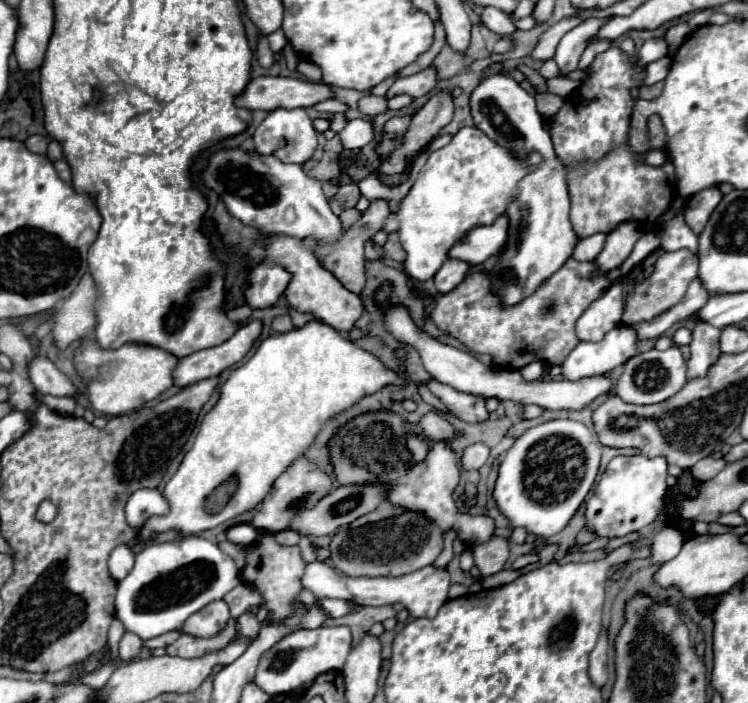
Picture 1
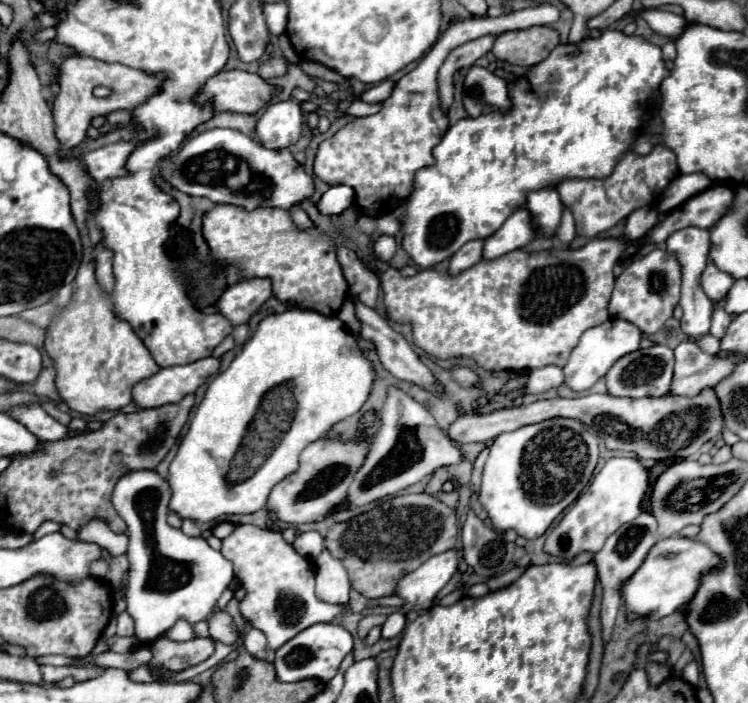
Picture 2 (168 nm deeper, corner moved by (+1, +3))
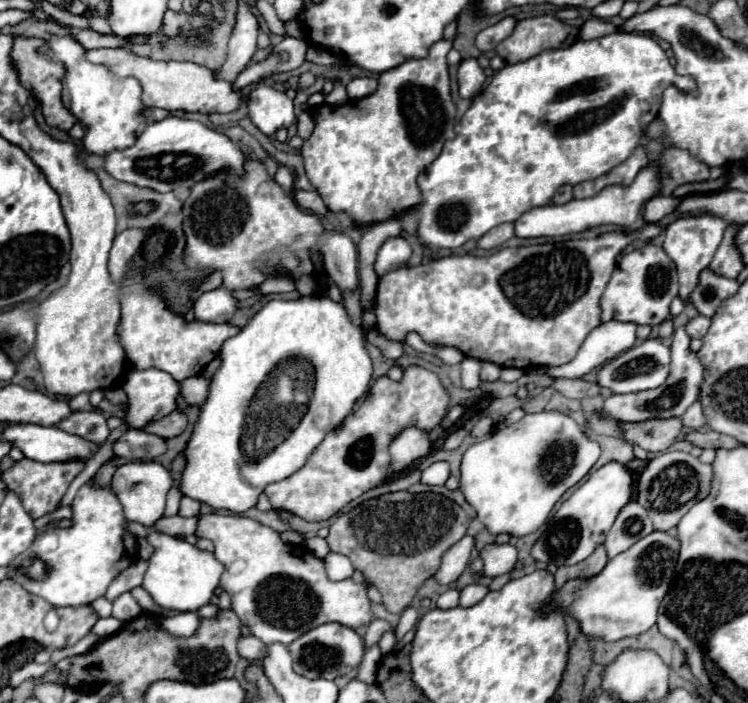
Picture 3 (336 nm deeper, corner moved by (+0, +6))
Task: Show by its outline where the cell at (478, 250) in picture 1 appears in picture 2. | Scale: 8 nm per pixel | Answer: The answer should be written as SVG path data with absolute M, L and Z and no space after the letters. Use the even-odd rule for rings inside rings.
M526 208L516 210L498 232L484 240L484 258L498 258L512 250L524 248L536 238L536 228L532 228L532 216Z

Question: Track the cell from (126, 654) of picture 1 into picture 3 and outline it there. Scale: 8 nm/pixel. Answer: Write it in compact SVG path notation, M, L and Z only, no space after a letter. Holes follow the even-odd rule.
M123 593L121 597L117 597L113 601L113 617L119 619L121 623L129 623L133 619L137 619L139 615L143 615L143 609L139 607L139 603L131 597L131 593Z

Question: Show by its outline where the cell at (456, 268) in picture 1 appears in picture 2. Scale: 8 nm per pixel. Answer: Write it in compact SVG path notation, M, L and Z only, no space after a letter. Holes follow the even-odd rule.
M472 240L472 242L464 244L464 246L452 256L448 272L450 272L450 274L460 274L462 270L466 270L466 268L474 266L476 262L480 262L480 260L482 260L482 246L484 246L482 240Z

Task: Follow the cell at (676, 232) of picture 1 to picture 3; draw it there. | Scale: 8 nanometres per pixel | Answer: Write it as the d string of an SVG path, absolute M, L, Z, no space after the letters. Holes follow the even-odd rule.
M709 215L681 217L665 229L663 249L669 253L669 257L673 259L675 267L679 271L679 297L683 299L683 303L691 305L691 293L699 285L699 275L701 275L703 269L709 267L709 263L713 259L713 253L717 251L721 239L723 239L725 229L727 229L725 221L721 221L719 217L709 217Z

